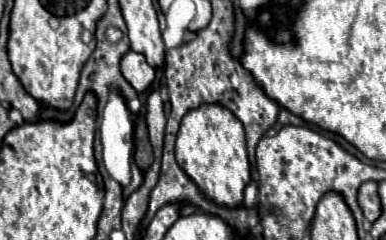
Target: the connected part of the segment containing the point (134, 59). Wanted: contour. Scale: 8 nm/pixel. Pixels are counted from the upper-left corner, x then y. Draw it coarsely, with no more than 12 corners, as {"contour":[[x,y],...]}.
{"contour":[[128,51],[122,57],[122,75],[138,91],[154,81],[154,67],[144,55]]}

